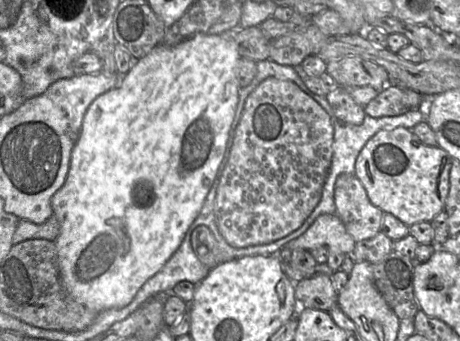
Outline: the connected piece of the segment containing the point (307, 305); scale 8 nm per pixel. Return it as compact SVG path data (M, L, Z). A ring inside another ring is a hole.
M316 275L295 284L295 296L300 309L329 312L338 305L338 295L333 279L328 275Z

